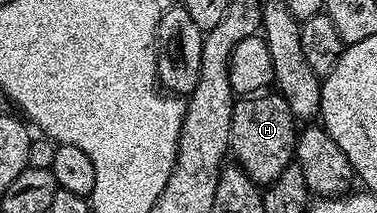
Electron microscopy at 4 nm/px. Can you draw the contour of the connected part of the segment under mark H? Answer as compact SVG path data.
M262 90L245 94L233 105L229 152L237 155L234 156L236 163L257 185L268 186L283 174L289 164L294 163L298 131L298 121L293 119L291 106L283 102L280 92Z

